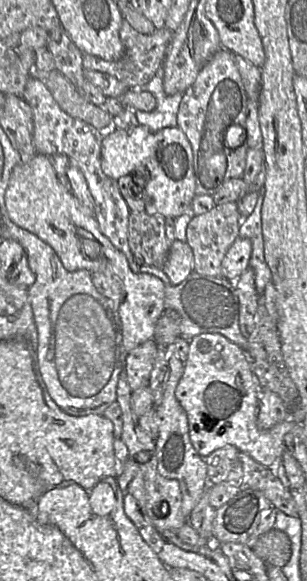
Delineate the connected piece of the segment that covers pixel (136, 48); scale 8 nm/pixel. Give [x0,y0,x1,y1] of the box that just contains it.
[83,19,174,88]

